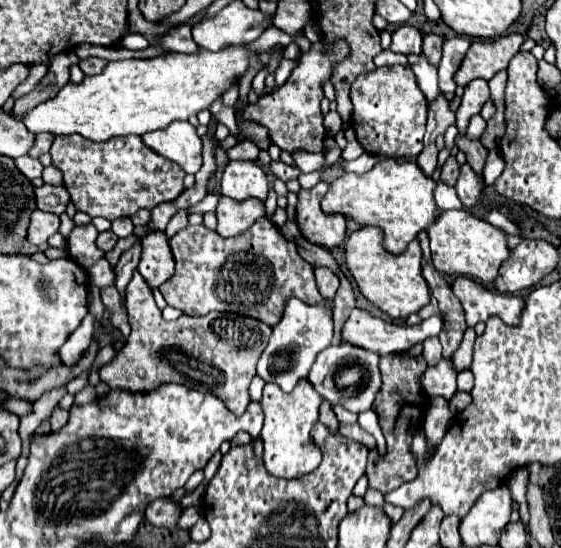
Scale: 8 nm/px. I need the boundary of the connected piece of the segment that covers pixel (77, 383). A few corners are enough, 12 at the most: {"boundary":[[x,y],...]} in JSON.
{"boundary":[[83,372],[67,383],[68,393],[75,395],[89,379],[89,372]]}

